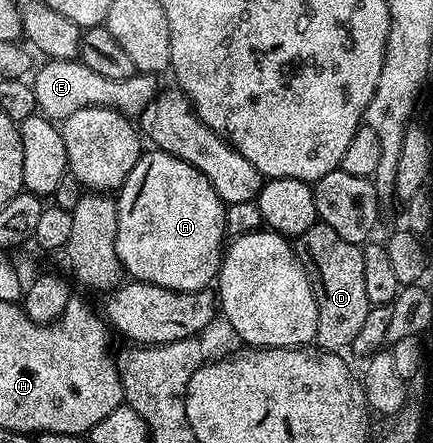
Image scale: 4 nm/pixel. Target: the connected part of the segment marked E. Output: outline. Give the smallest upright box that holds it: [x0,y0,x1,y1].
[33,60,161,122]

